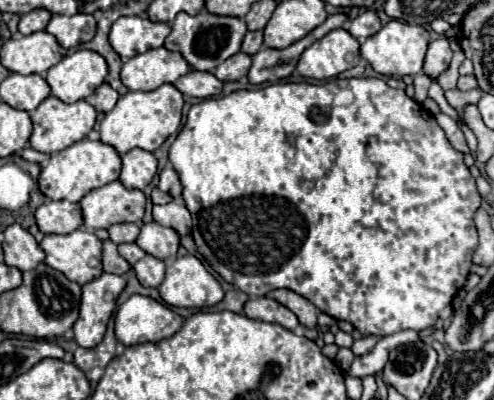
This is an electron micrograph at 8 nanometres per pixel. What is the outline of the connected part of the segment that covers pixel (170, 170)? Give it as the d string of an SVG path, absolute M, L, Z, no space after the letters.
M166 163L166 167L162 169L160 173L160 183L158 183L158 189L164 191L164 193L170 193L178 203L182 201L182 187L180 187L180 179L178 179L178 173L174 171L174 167L170 163Z

